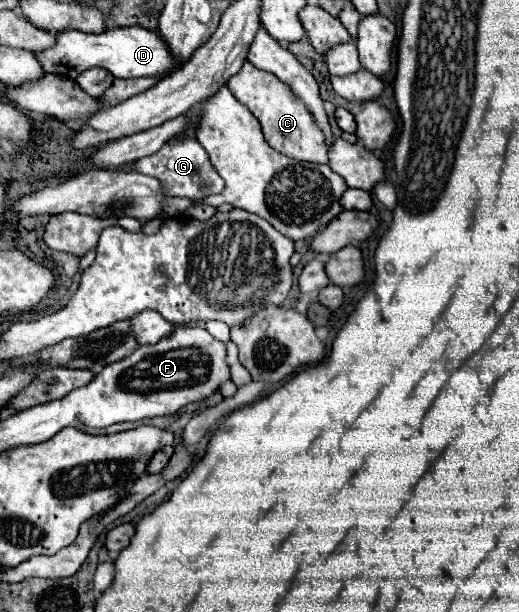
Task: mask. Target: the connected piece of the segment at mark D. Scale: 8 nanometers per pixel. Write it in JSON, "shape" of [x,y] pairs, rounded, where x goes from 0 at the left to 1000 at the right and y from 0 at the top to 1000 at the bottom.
{"shape":[[[235,42],[235,46],[204,46],[193,56],[162,56],[150,49],[123,49],[108,56],[104,75],[85,85],[66,85],[85,108],[85,121],[108,121],[127,127],[146,127],[162,114],[200,111],[220,127],[270,127],[270,124],[301,124],[320,121],[339,111],[339,98],[331,95],[316,65],[274,42]]]}

